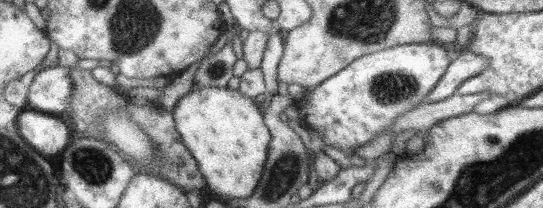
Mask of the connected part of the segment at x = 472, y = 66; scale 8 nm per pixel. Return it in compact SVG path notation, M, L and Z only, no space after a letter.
M471 51L454 52L446 74L427 95L423 103L437 102L449 98L463 82L483 73L490 61L486 59L486 56Z

